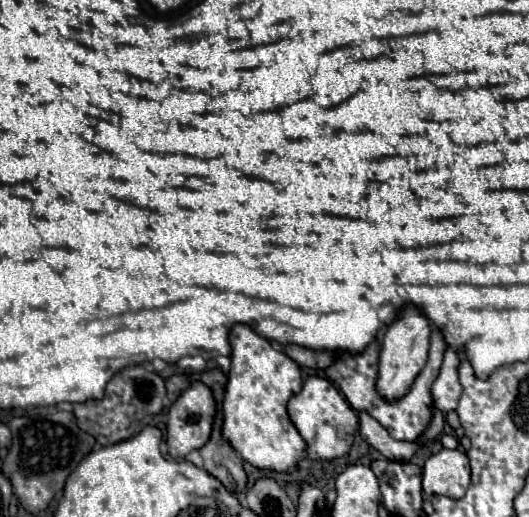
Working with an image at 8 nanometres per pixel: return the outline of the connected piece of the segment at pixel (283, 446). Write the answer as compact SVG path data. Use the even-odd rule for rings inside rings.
M235 325L229 333L229 343L233 347L231 353L231 373L225 387L225 401L223 401L223 439L241 455L243 461L257 469L275 471L275 473L295 473L299 463L307 457L307 443L291 423L287 415L287 401L299 393L301 389L301 369L299 365L289 359L285 353L277 353L267 339L253 333L247 325Z

